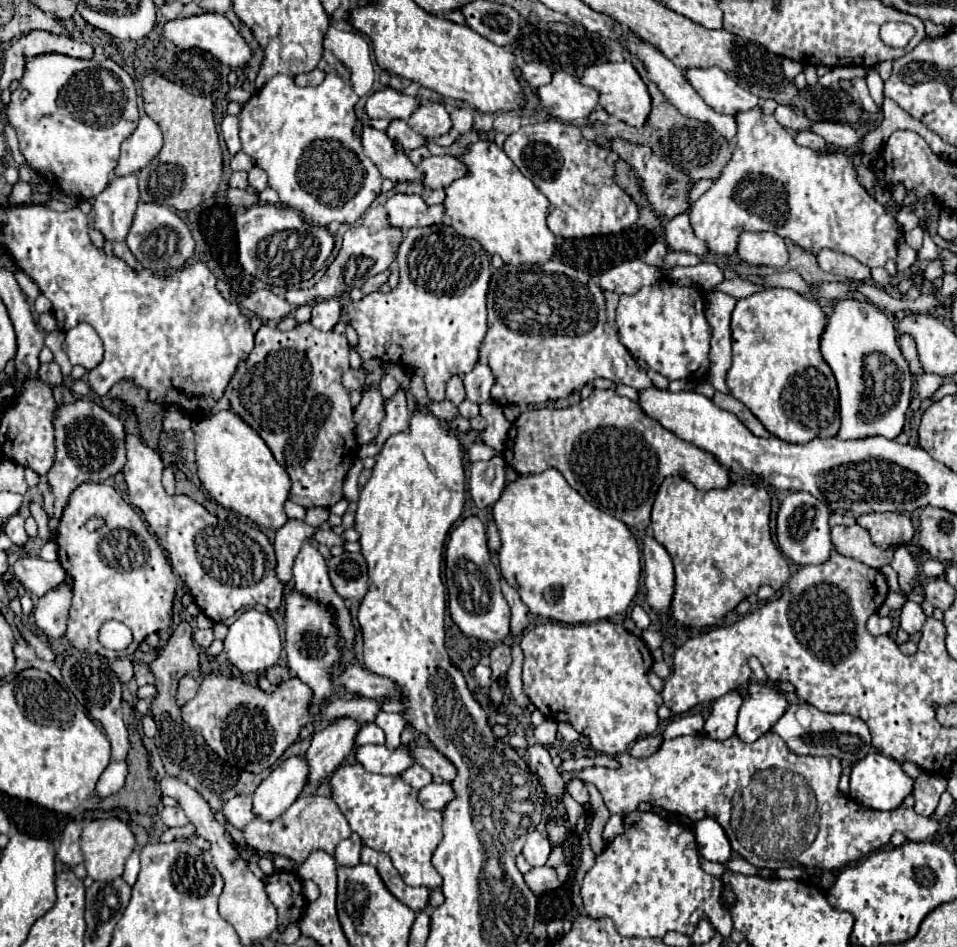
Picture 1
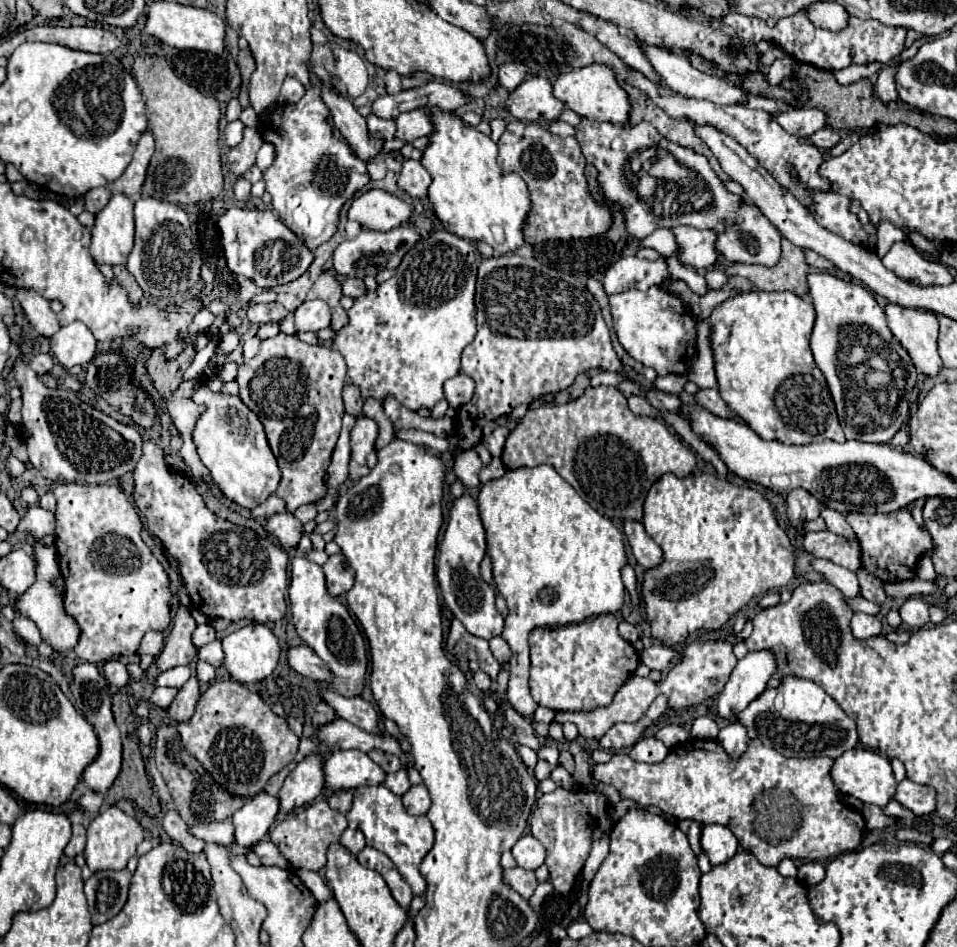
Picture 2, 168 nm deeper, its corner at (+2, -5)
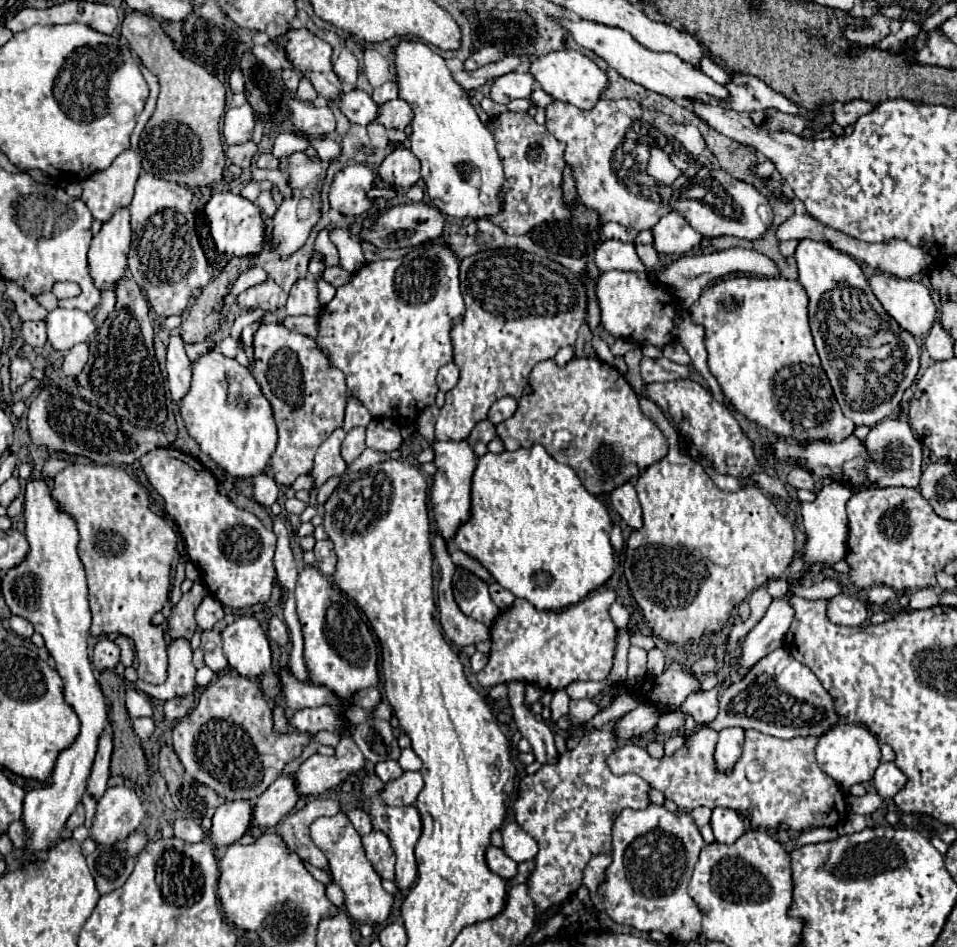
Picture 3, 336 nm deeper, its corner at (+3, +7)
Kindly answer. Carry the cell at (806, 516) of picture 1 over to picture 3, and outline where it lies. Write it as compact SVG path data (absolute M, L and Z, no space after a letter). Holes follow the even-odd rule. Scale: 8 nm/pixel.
M793 467L791 473L789 473L789 483L795 487L795 489L813 489L813 477L807 469L803 467Z

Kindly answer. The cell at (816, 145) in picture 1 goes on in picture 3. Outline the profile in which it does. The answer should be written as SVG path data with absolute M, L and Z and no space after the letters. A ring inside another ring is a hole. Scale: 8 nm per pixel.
M849 101L849 103L843 103L835 113L835 123L839 123L841 127L847 127L847 125L853 125L859 117L871 113L875 109L873 103L867 103L867 101Z

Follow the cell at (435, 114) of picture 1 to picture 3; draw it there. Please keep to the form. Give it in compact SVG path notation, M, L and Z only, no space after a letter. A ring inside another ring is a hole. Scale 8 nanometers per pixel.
M393 99L379 107L379 115L377 115L375 123L385 125L387 129L389 127L405 129L411 123L411 119L413 119L413 111L411 111L409 103L405 103L403 99Z

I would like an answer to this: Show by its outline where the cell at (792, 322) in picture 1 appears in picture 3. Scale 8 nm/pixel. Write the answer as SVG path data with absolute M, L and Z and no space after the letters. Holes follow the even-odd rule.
M733 277L703 289L699 301L689 307L689 317L693 323L705 329L709 371L715 375L725 397L739 413L777 437L799 443L817 439L837 443L847 439L853 433L855 425L843 415L829 379L819 363L819 355L815 351L807 323L807 301L809 299L805 295L805 289L797 281Z

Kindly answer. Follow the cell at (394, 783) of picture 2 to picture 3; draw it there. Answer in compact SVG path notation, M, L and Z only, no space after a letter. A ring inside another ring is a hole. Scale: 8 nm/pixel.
M381 761L381 763L375 765L375 773L377 773L377 777L381 781L387 783L387 781L393 781L393 779L401 777L403 769L401 769L401 765L397 761Z

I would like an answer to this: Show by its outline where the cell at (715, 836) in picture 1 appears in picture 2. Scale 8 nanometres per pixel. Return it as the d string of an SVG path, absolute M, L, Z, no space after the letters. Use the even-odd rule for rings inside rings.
M704 825L702 827L702 851L708 855L710 865L720 865L736 855L738 839L734 839L728 827Z

